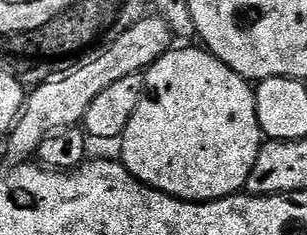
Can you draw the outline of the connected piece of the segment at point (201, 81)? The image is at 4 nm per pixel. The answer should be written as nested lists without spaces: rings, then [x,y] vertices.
[[[173,46],[153,65],[144,70],[145,94],[141,97],[135,114],[131,114],[131,122],[127,122],[124,136],[120,137],[121,156],[119,155],[119,160],[135,179],[141,180],[147,186],[151,186],[160,192],[165,192],[169,196],[174,196],[180,200],[195,200],[198,202],[202,200],[222,200],[225,196],[238,195],[244,189],[247,178],[255,166],[255,158],[259,158],[263,137],[259,126],[259,114],[255,110],[257,94],[254,85],[250,81],[243,79],[239,74],[235,74],[235,70],[231,70],[231,66],[224,64],[218,56],[213,55],[212,52],[204,47],[196,47],[178,48],[178,46]]]

